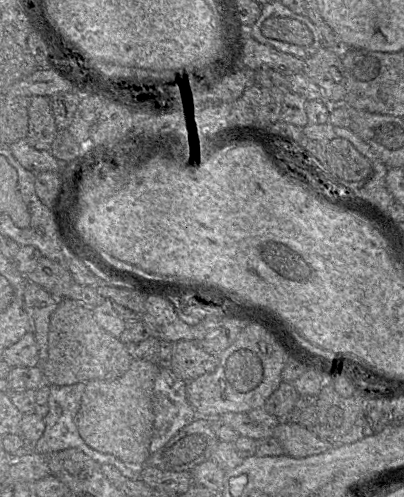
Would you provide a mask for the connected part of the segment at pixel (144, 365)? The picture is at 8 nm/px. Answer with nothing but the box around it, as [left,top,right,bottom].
[75,359,160,467]

